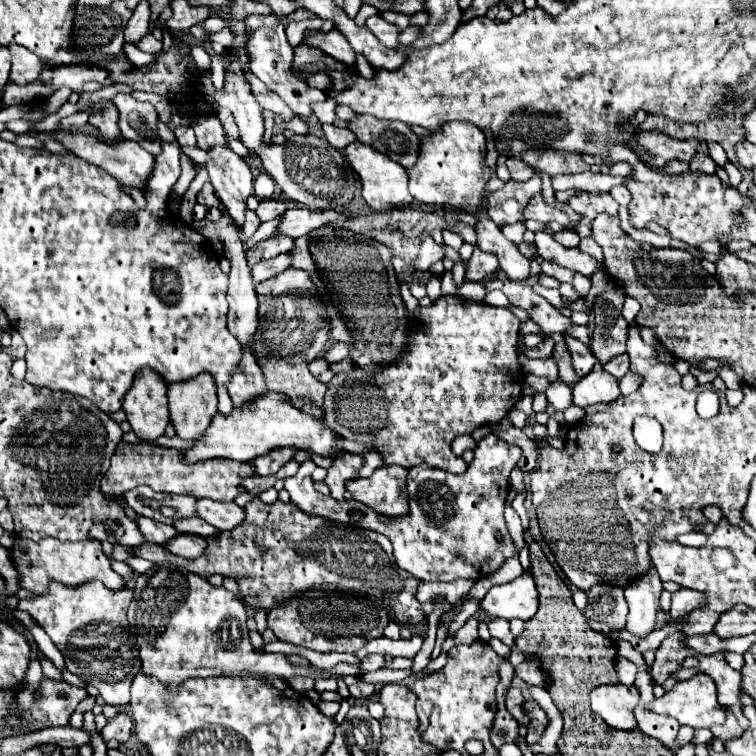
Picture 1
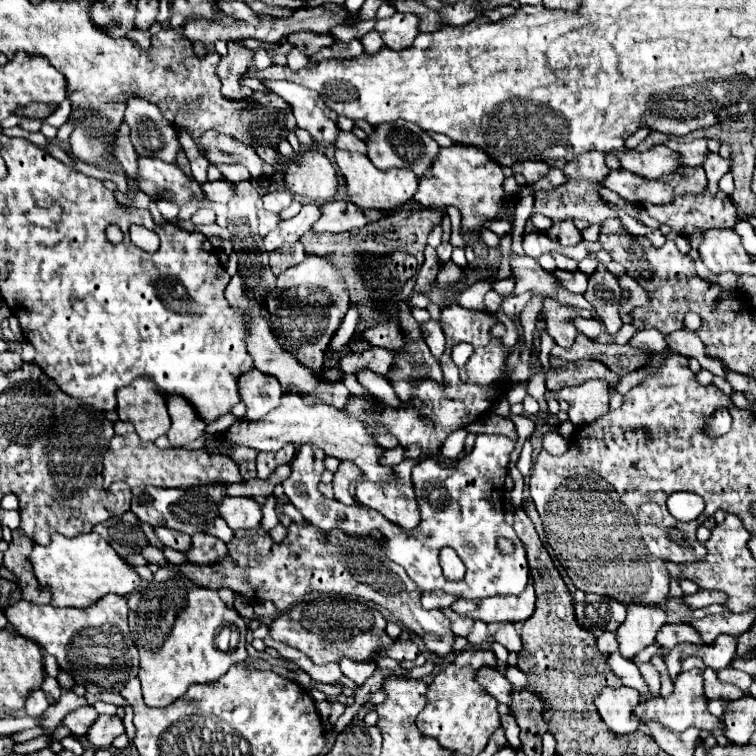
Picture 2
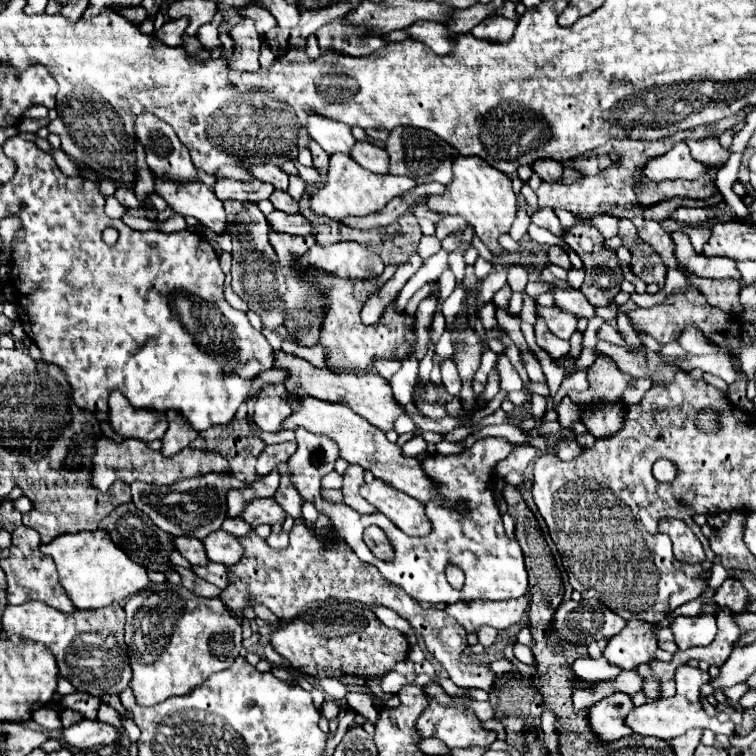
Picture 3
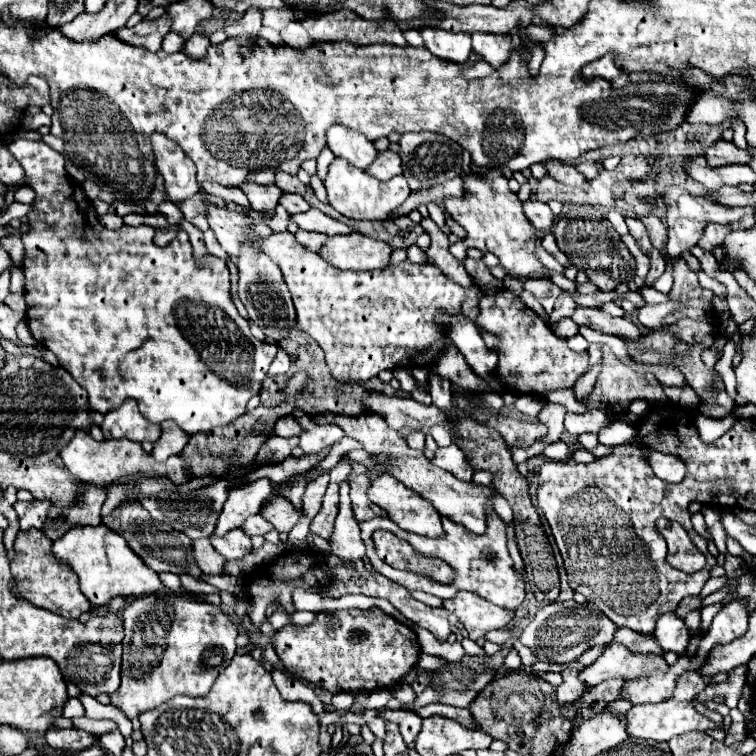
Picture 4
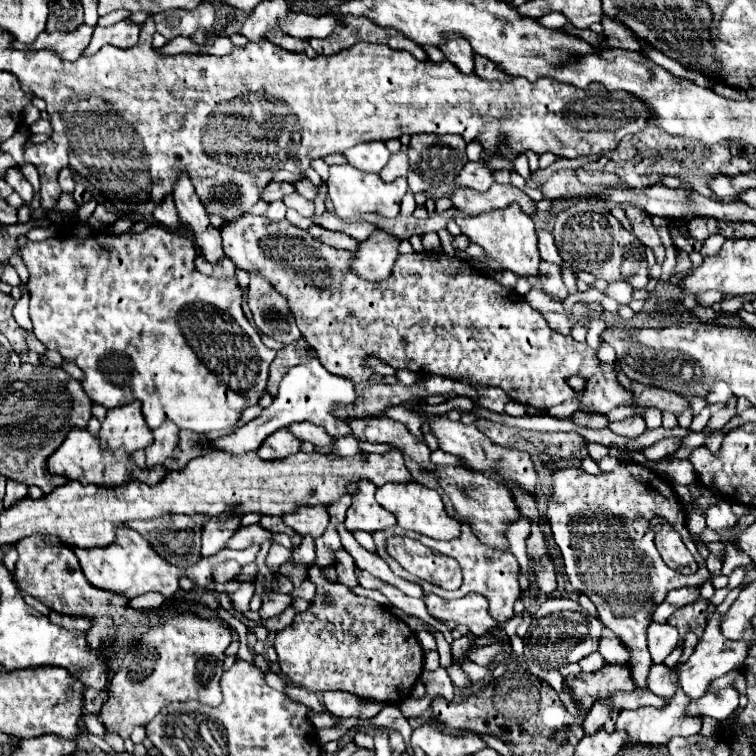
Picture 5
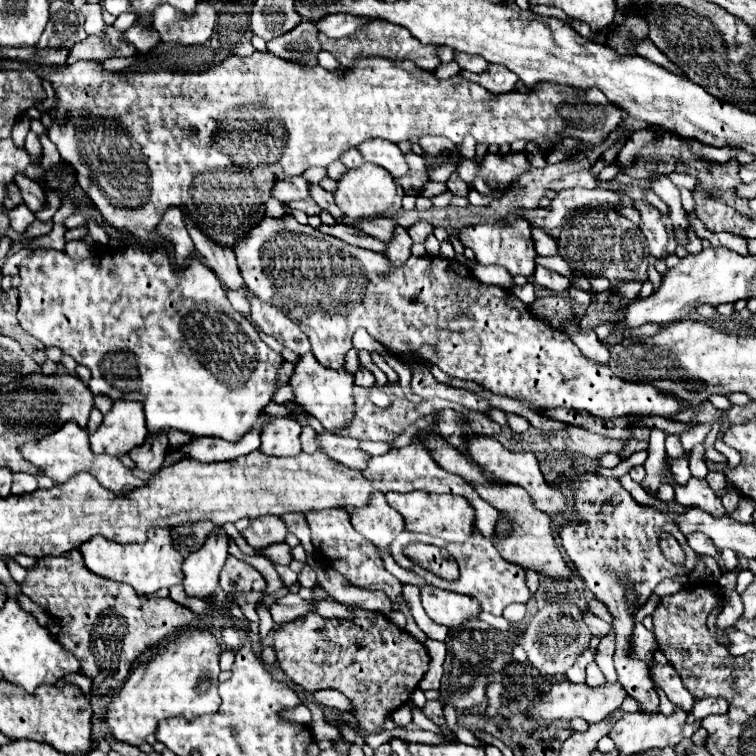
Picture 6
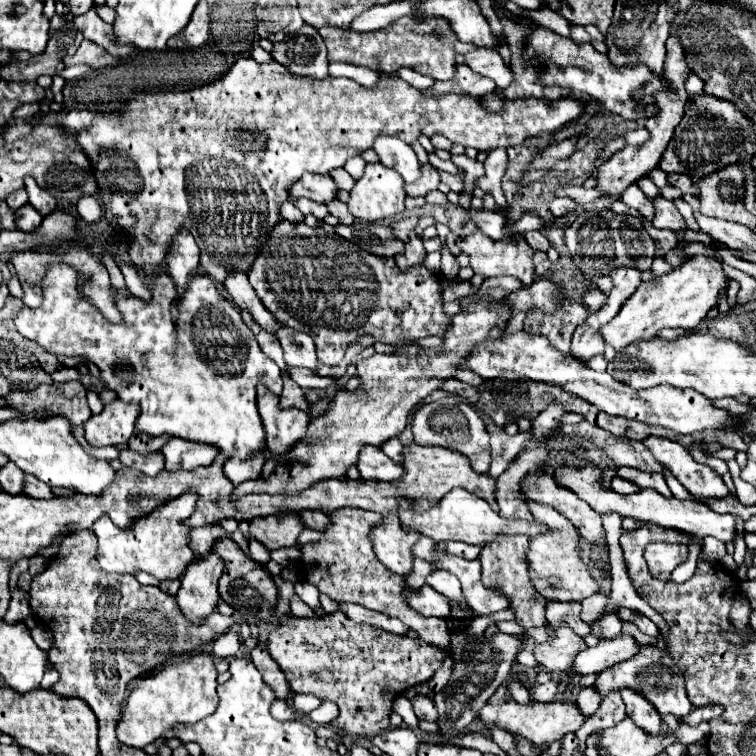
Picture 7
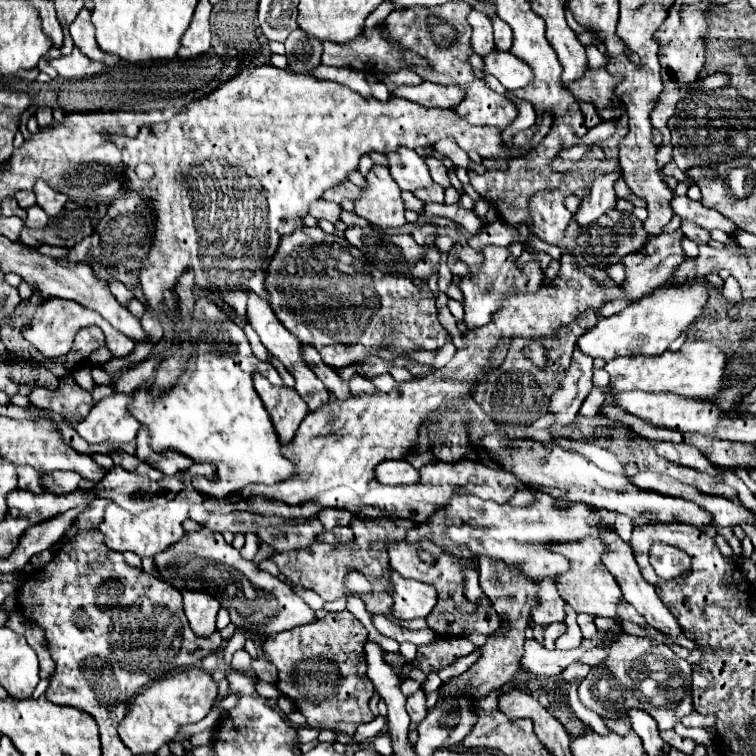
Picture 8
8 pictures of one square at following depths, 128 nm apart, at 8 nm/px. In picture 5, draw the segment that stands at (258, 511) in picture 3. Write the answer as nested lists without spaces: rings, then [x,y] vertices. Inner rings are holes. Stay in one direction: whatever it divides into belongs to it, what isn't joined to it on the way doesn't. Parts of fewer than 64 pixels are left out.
[[[314,506],[314,508],[300,508],[300,512],[284,516],[284,522],[302,536],[312,536],[316,540],[328,528],[330,516],[324,506]]]

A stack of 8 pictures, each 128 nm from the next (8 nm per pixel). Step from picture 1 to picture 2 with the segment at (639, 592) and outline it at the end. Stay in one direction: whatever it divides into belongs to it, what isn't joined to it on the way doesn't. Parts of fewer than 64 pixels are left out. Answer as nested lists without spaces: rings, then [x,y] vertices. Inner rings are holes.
[[[628,604],[628,616],[616,632],[618,650],[632,660],[642,648],[656,642],[660,627],[666,624],[666,613],[660,608]]]

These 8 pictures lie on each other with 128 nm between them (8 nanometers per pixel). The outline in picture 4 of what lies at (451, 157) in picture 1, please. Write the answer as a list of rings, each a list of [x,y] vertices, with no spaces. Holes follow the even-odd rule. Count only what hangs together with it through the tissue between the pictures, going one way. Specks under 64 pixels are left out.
[[[492,168],[486,172],[486,180],[478,180],[472,174],[468,174],[464,188],[468,190],[468,198],[446,198],[444,206],[446,212],[468,232],[464,244],[468,248],[478,248],[482,252],[492,252],[498,256],[500,264],[506,272],[522,276],[522,278],[546,278],[551,280],[570,295],[577,293],[576,283],[571,282],[563,274],[544,268],[544,264],[536,258],[536,228],[530,224],[530,220],[524,216],[522,204],[518,196],[508,188],[508,178],[498,170]]]

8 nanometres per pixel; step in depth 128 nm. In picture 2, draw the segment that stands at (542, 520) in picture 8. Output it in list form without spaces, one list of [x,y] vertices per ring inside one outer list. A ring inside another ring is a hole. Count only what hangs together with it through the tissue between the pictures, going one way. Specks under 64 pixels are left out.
[[[462,428],[449,434],[441,447],[441,454],[452,459],[458,458],[464,448],[466,436],[467,432]],[[404,459],[398,466],[392,467],[394,473],[400,476],[400,484],[372,484],[370,480],[360,480],[356,484],[358,502],[372,510],[378,510],[392,524],[414,530],[420,524],[421,517],[414,496],[411,471],[423,459]]]

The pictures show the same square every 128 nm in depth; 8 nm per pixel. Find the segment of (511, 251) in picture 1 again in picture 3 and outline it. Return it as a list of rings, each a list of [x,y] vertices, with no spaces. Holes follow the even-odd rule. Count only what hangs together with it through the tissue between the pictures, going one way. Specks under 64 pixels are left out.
[[[530,274],[530,278],[528,278],[528,284],[526,284],[526,294],[528,296],[532,296],[532,298],[538,298],[542,292],[546,292],[550,288],[550,284],[542,284],[540,280],[538,280],[538,276],[536,274]],[[556,288],[556,294],[554,294],[554,302],[556,306],[560,306],[564,312],[572,312],[576,314],[576,318],[594,318],[596,312],[594,312],[594,306],[584,298],[584,294],[580,290],[562,290],[562,288]]]

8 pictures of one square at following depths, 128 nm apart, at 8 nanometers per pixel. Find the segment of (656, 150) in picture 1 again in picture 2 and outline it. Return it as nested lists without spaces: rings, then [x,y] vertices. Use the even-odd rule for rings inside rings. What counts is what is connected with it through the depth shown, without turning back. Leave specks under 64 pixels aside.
[[[668,140],[666,142],[668,148],[680,152],[684,166],[692,166],[692,164],[704,164],[706,154],[708,154],[708,146],[706,140],[692,140],[692,142],[678,142],[678,140]]]

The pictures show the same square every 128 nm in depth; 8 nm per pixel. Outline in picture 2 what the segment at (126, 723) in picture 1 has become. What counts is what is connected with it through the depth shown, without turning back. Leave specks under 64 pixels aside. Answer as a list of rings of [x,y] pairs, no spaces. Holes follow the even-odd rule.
[[[98,716],[96,722],[88,728],[86,740],[94,748],[108,748],[116,736],[124,734],[124,724],[116,716]]]

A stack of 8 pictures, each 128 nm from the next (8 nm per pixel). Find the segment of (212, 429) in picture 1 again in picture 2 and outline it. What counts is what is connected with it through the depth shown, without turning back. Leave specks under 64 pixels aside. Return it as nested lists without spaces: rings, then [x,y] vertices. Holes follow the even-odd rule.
[[[286,392],[280,408],[276,408],[276,412],[268,412],[268,416],[264,416],[262,420],[254,422],[254,420],[240,418],[238,424],[228,428],[228,444],[244,444],[244,446],[256,448],[260,452],[276,452],[288,442],[296,444],[296,446],[316,444],[328,456],[334,456],[338,460],[350,460],[372,482],[398,480],[398,476],[394,474],[392,468],[382,466],[378,462],[380,456],[386,452],[386,448],[382,448],[374,440],[374,436],[370,436],[366,432],[366,428],[362,426],[362,422],[358,418],[354,418],[350,412],[338,410],[338,408],[334,408],[322,400],[318,400],[314,404],[304,404],[304,398],[296,392]]]

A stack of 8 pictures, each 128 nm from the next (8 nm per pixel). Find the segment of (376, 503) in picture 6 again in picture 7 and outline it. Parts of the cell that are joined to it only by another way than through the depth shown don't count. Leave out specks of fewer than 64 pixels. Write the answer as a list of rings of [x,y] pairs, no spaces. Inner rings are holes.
[[[390,512],[372,532],[372,544],[380,562],[400,576],[412,572],[412,546],[420,540],[418,532],[404,532],[398,520],[398,512]]]

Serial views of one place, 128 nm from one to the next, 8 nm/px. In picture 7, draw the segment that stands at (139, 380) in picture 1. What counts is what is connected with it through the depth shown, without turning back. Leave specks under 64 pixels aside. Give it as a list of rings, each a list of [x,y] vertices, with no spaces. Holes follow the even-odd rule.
[[[114,400],[104,406],[100,414],[94,414],[84,424],[86,440],[92,446],[116,446],[126,444],[134,432],[134,420],[138,416],[136,404],[124,404]]]

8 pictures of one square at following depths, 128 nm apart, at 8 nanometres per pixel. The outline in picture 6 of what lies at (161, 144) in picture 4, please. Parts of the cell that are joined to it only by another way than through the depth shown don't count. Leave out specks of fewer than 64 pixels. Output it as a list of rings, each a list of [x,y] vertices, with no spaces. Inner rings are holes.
[[[186,220],[186,226],[188,226],[188,232],[192,236],[192,242],[196,246],[196,252],[202,256],[204,264],[208,268],[212,268],[212,272],[218,276],[218,280],[228,288],[228,290],[244,290],[248,300],[252,300],[252,292],[246,288],[244,284],[244,278],[240,276],[240,270],[238,270],[238,264],[236,264],[236,256],[234,252],[224,246],[220,248],[220,244],[212,244],[212,240],[208,240],[194,224],[188,224]]]

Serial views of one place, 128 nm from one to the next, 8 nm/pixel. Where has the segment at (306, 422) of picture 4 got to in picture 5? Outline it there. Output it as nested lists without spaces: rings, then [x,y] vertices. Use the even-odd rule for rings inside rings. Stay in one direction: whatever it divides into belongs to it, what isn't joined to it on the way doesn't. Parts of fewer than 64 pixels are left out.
[[[310,358],[308,362],[302,362],[288,370],[288,374],[280,382],[280,392],[276,394],[274,402],[262,410],[262,414],[250,422],[246,422],[238,431],[210,440],[208,448],[212,452],[228,452],[228,454],[246,454],[257,450],[264,440],[280,428],[288,427],[294,422],[308,421],[312,424],[322,424],[328,432],[332,432],[334,438],[350,436],[352,418],[340,418],[334,414],[336,408],[352,408],[356,404],[356,392],[352,378],[330,374],[318,358]]]

